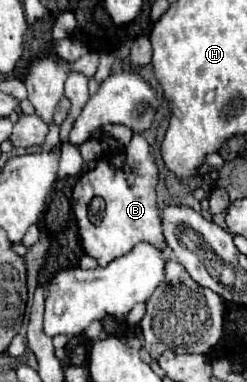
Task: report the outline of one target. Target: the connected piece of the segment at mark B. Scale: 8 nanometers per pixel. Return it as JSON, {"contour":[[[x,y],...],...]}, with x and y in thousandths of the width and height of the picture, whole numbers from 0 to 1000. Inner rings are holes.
{"contour":[[[538,353],[530,374],[514,380],[522,421],[555,442],[555,469],[538,490],[506,474],[506,448],[466,448],[433,427],[433,416],[409,416],[393,437],[360,453],[344,453],[312,484],[296,490],[296,552],[320,589],[328,641],[352,668],[385,673],[409,699],[433,699],[457,678],[522,662],[555,636],[603,636],[636,647],[644,657],[668,657],[676,641],[660,631],[652,610],[652,573],[636,547],[636,516],[628,516],[628,484],[636,484],[636,427],[611,401],[603,374],[571,353]],[[377,516],[417,516],[433,531],[417,579],[401,589],[377,589],[352,573],[352,542]]]}

